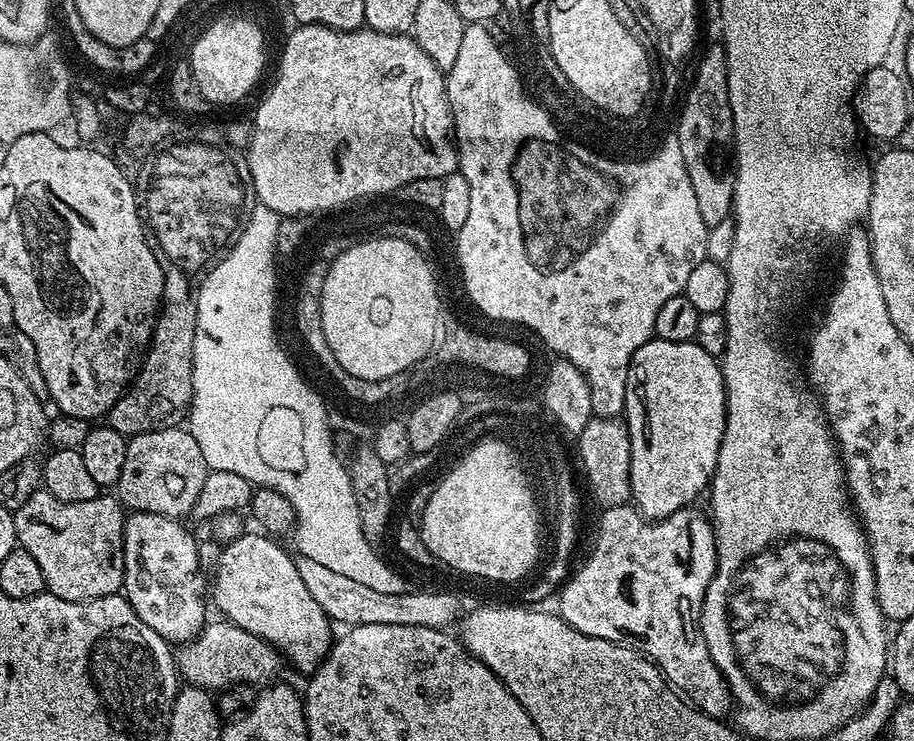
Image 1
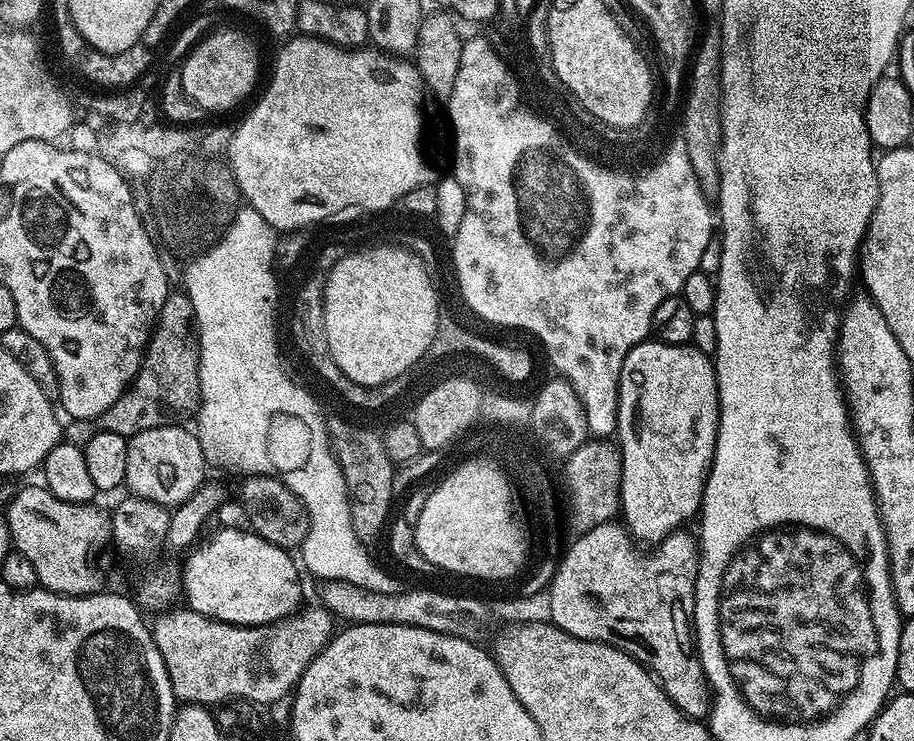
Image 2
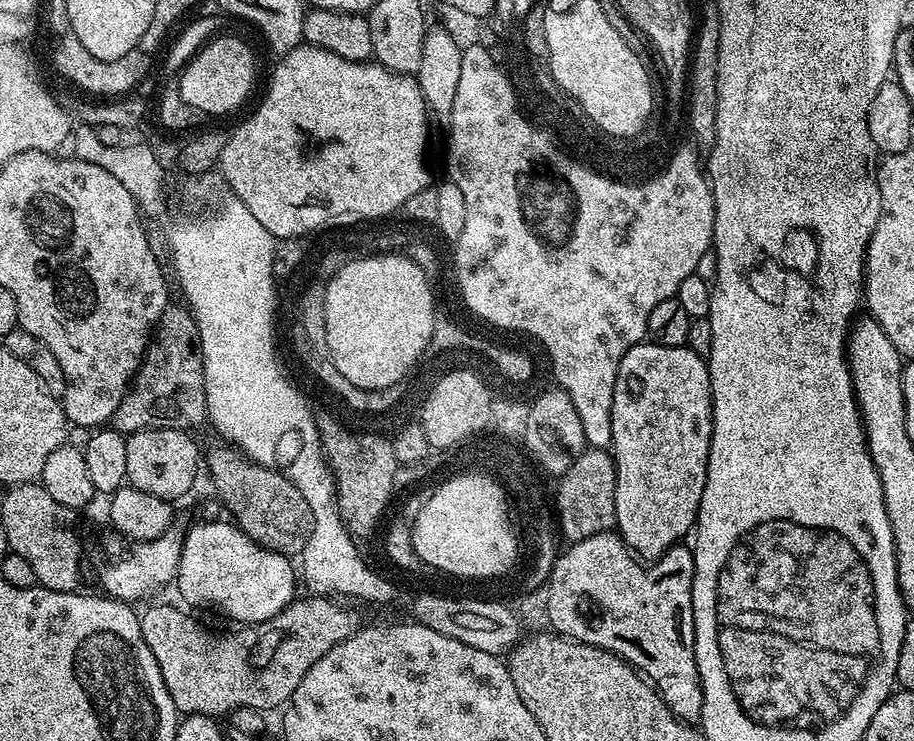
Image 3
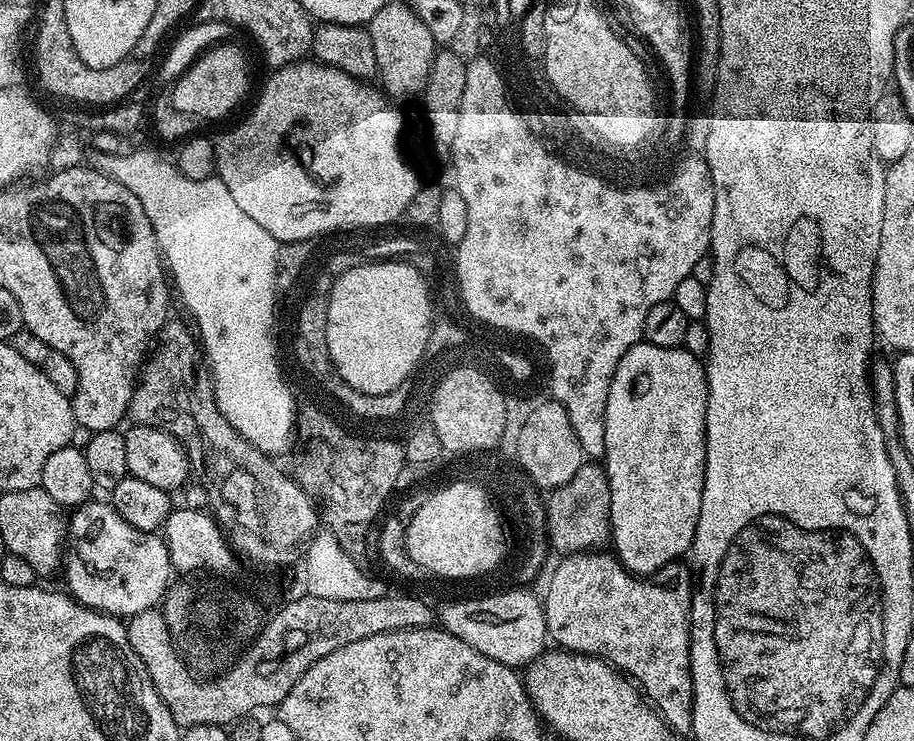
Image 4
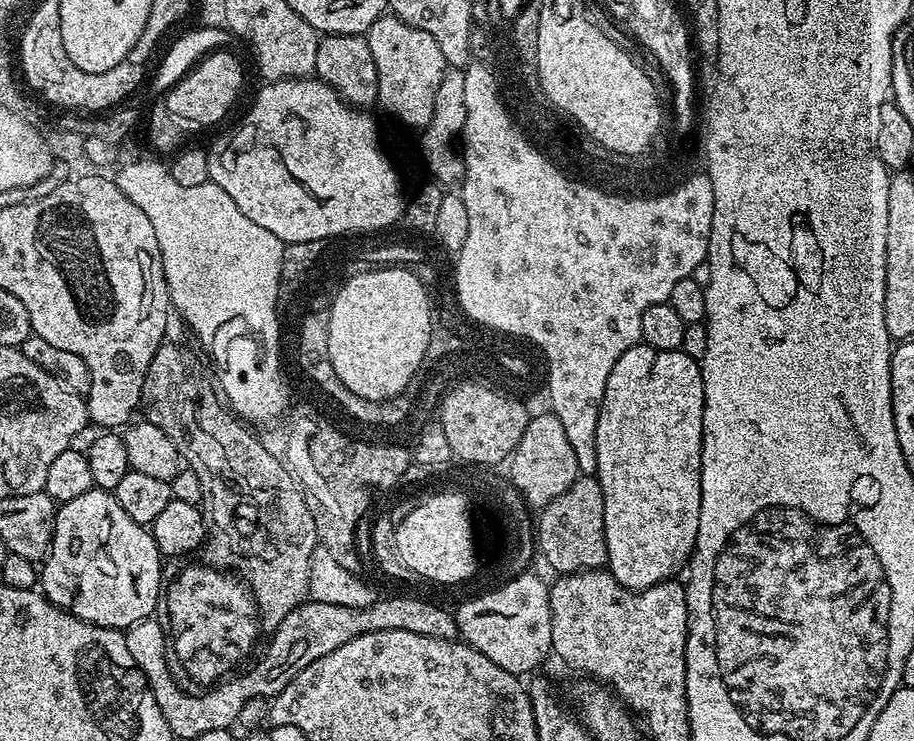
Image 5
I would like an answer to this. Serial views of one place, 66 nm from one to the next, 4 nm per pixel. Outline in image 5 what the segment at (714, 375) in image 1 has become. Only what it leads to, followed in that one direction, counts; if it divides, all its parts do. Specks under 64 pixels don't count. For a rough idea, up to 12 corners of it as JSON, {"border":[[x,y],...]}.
{"border":[[626,350],[598,414],[607,571],[631,592],[687,565],[704,383]]}

